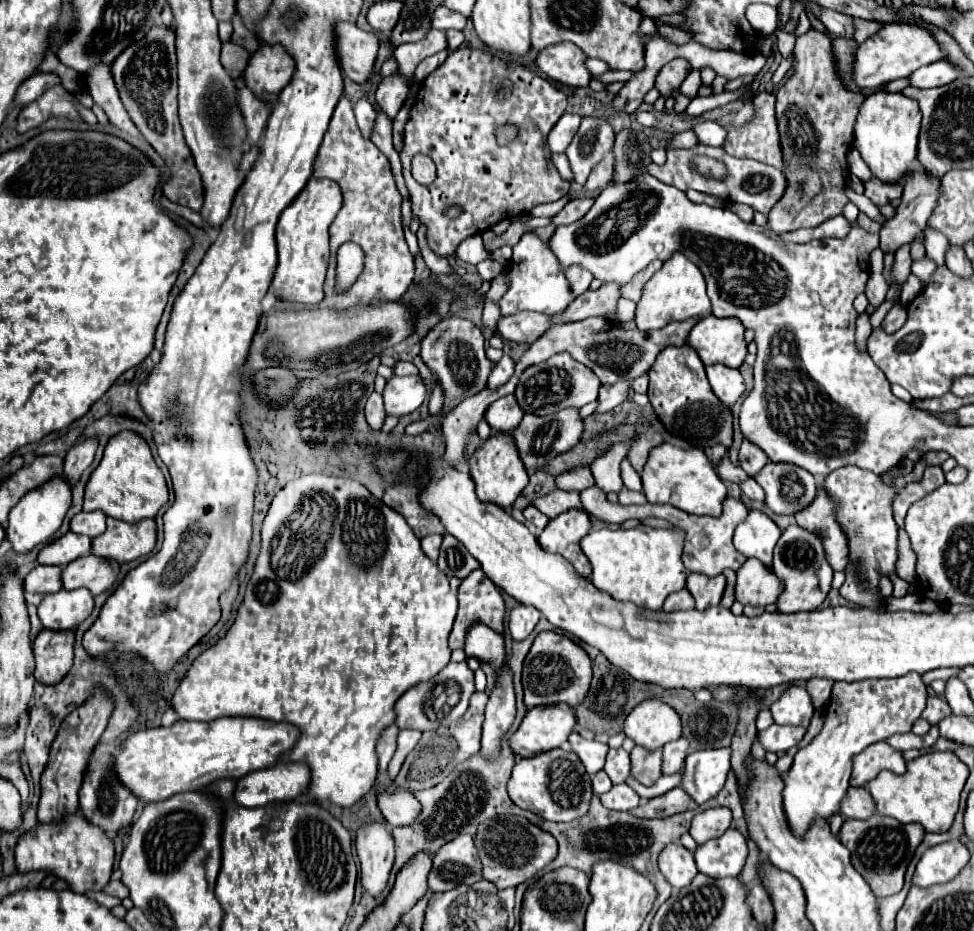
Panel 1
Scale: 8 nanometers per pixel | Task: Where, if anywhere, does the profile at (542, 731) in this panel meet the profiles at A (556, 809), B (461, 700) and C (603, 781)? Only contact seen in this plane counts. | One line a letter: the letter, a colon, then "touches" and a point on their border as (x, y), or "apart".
A: touches (543, 752)
B: apart
C: apart

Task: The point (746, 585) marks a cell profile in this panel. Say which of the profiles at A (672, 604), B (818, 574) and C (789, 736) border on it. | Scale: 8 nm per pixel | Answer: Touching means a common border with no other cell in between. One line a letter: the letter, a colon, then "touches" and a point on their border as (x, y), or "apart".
A: apart
B: touches (780, 581)
C: apart

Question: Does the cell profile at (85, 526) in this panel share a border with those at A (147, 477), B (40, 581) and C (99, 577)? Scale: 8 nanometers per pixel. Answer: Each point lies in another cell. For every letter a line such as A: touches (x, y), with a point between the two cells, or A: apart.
A: touches (96, 510)
B: apart
C: apart

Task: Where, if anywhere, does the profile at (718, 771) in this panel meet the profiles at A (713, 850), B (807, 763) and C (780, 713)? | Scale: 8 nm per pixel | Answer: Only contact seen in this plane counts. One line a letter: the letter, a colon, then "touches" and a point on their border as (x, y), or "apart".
A: apart
B: apart
C: apart

